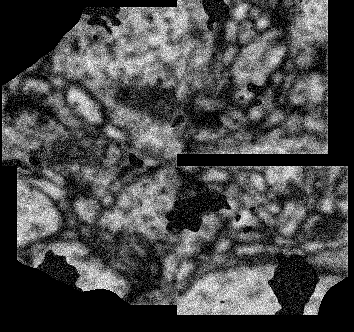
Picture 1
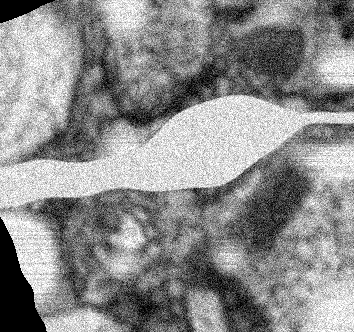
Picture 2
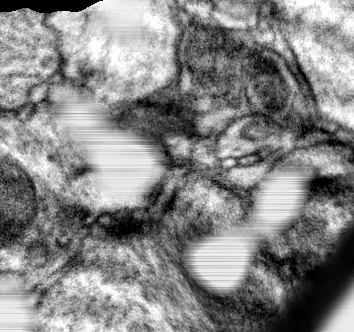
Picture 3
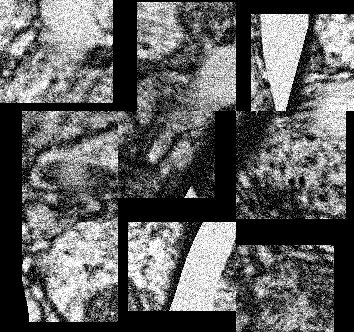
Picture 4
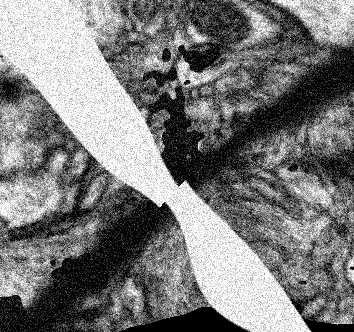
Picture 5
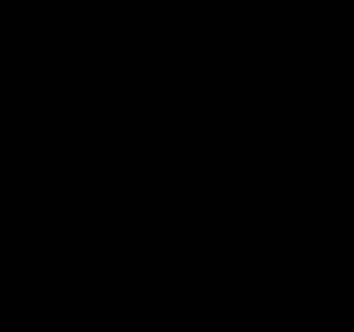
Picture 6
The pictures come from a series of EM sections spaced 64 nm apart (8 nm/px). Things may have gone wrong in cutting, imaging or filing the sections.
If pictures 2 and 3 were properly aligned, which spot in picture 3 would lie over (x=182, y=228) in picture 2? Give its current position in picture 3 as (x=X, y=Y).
(x=224, y=192)

